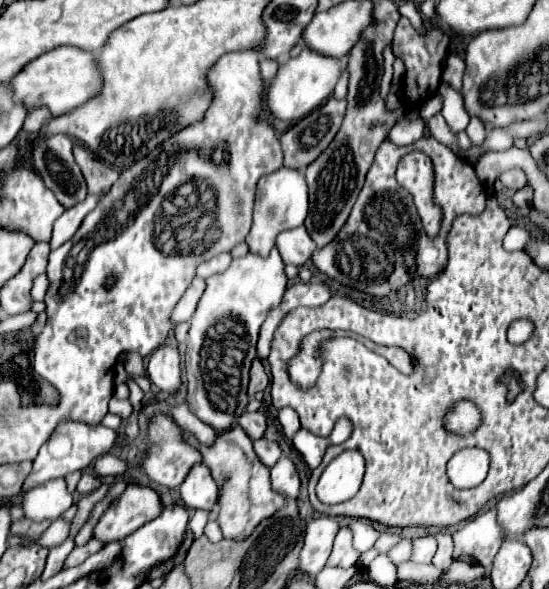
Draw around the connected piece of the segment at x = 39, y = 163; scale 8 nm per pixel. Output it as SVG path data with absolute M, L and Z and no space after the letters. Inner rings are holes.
M41 106L41 108L33 108L23 124L23 130L27 136L33 136L31 142L31 154L33 154L33 166L39 172L39 176L43 178L43 182L51 188L51 192L57 196L57 200L65 206L71 208L79 202L83 202L87 198L87 186L83 180L83 174L79 170L79 166L73 160L73 140L67 134L53 134L49 136L47 132L43 132L43 126L53 118L53 114L49 112L49 108Z

